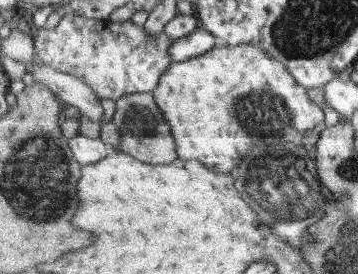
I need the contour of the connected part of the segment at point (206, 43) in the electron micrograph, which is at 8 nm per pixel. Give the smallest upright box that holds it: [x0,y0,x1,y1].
[170,27,220,61]

